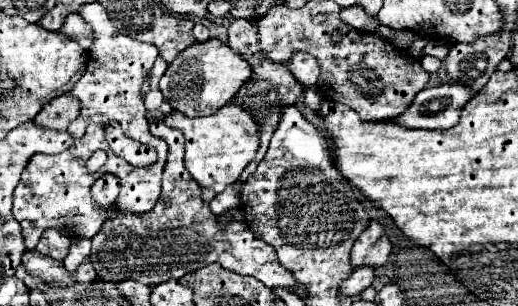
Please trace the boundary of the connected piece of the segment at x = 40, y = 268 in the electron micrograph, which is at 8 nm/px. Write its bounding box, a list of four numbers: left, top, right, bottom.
[21,250,63,286]

